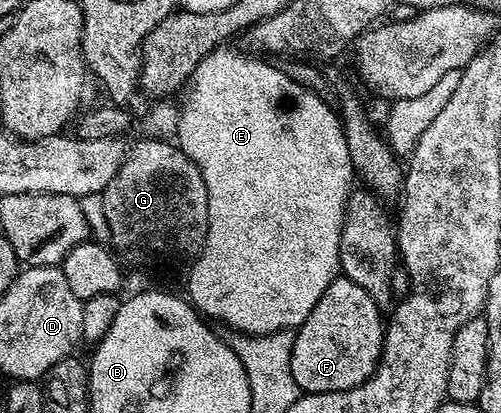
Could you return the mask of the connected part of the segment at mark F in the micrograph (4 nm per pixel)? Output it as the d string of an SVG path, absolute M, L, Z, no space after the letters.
M337 276L330 288L322 292L322 300L314 304L314 312L295 331L289 364L298 390L306 394L342 392L375 374L386 329L380 314L381 307L354 280Z

